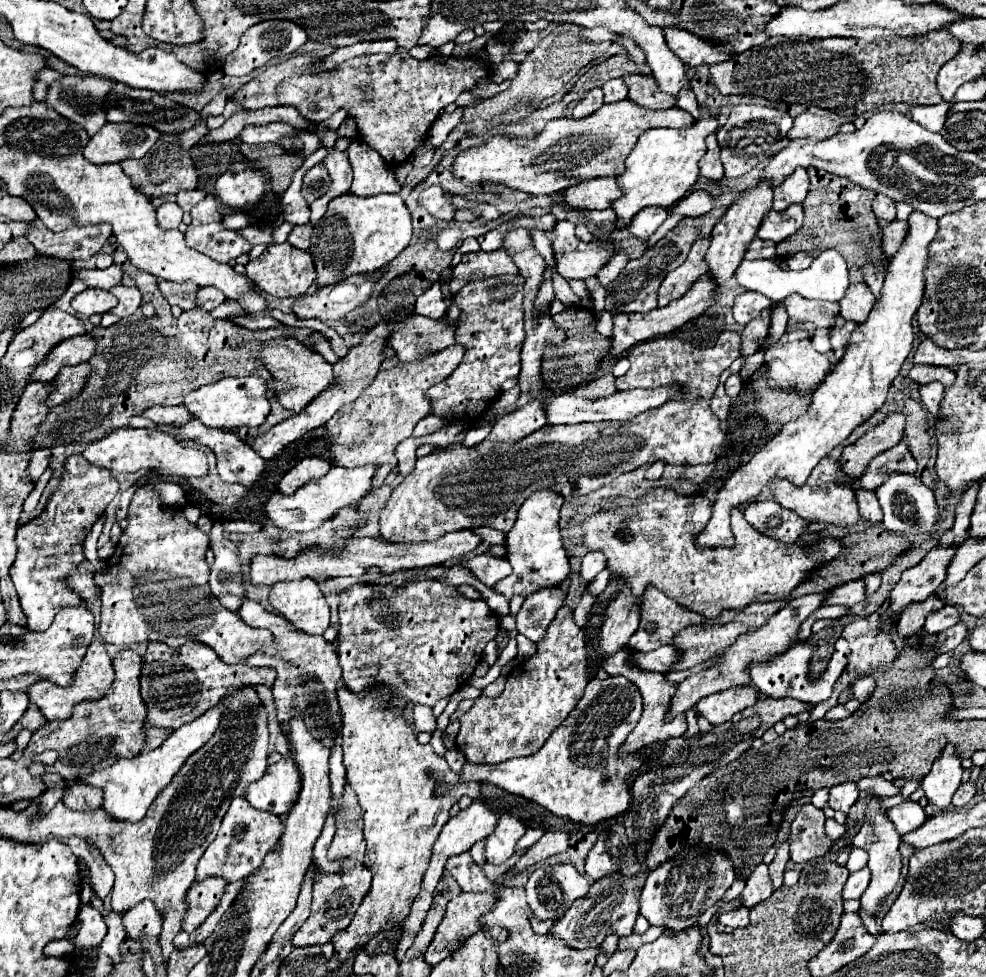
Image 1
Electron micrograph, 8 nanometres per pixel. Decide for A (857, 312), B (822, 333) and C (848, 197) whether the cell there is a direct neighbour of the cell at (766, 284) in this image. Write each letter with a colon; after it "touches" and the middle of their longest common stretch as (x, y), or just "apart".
A: touches (844, 293)
B: touches (810, 298)
C: touches (842, 256)

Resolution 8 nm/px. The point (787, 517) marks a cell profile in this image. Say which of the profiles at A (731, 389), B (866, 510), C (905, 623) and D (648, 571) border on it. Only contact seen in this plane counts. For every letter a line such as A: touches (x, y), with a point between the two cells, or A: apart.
A: apart
B: apart
C: apart
D: touches (764, 533)

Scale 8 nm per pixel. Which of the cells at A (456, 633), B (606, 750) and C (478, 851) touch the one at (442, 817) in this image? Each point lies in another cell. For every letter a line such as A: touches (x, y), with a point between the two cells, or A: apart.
A: touches (372, 687)
B: touches (468, 781)
C: apart

